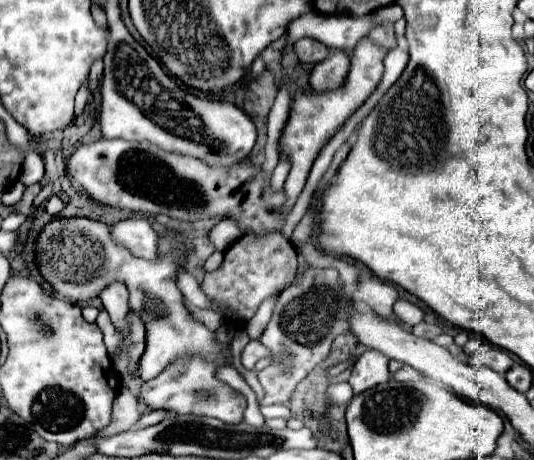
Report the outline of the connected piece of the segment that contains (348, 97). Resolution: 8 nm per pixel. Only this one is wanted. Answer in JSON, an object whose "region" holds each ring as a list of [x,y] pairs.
{"region":[[[362,38],[350,58],[352,60],[350,74],[348,74],[342,88],[338,88],[336,92],[326,92],[326,94],[312,94],[312,92],[308,92],[308,94],[298,92],[296,94],[296,98],[292,102],[288,124],[286,124],[282,140],[280,140],[282,154],[292,160],[292,170],[290,170],[286,184],[284,184],[290,206],[294,206],[298,194],[302,192],[306,178],[308,178],[308,172],[310,172],[316,156],[320,154],[320,150],[344,126],[344,122],[368,100],[368,96],[380,86],[382,74],[384,74],[384,56],[386,56],[384,50],[374,48],[374,44],[368,38]]]}

